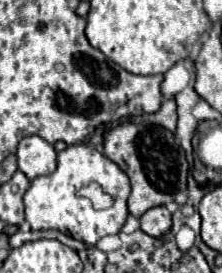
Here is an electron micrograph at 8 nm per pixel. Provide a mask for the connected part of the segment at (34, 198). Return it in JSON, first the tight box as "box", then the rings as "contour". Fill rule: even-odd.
{"box":[25,144,129,244],"contour":[[[87,144],[67,146],[57,154],[57,170],[47,176],[37,176],[31,180],[29,190],[25,192],[25,220],[31,230],[59,230],[75,240],[85,244],[97,244],[107,234],[117,234],[129,214],[127,198],[129,198],[129,178],[127,174],[99,150],[89,148]],[[91,182],[101,184],[101,188],[113,196],[115,204],[109,210],[93,210],[88,198],[84,198],[81,188],[88,187]]]}

